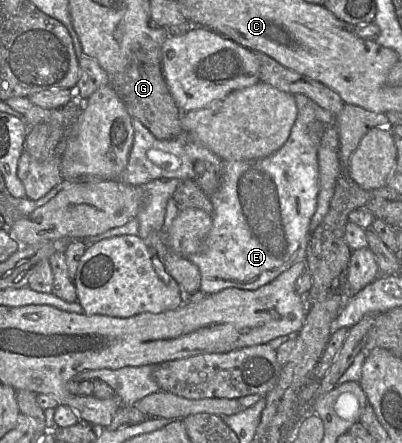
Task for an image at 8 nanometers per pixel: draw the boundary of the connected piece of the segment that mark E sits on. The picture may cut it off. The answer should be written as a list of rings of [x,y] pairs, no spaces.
[[[303,94],[294,95],[297,118],[285,144],[273,154],[254,160],[221,159],[221,184],[210,197],[214,212],[210,231],[201,243],[200,249],[187,258],[199,269],[200,290],[207,295],[226,288],[256,290],[271,283],[293,264],[306,259],[306,249],[311,232],[309,225],[317,208],[320,192],[320,169],[318,147],[326,124],[321,124],[315,114],[313,102]]]

